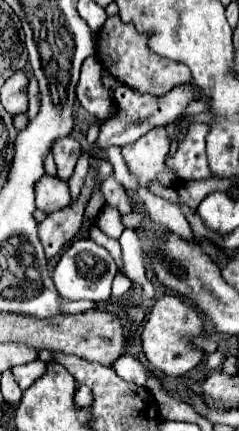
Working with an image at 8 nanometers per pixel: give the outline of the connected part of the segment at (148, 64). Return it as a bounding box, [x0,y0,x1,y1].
[96,17,190,95]

